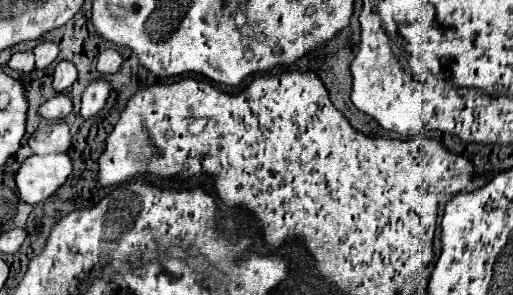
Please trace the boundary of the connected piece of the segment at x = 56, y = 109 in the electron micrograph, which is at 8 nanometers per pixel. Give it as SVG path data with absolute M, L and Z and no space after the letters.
M57 94L55 98L47 100L47 102L39 108L39 114L41 114L43 118L47 118L47 120L57 122L57 120L63 120L63 118L71 112L71 108L73 108L71 98L69 98L67 94Z

